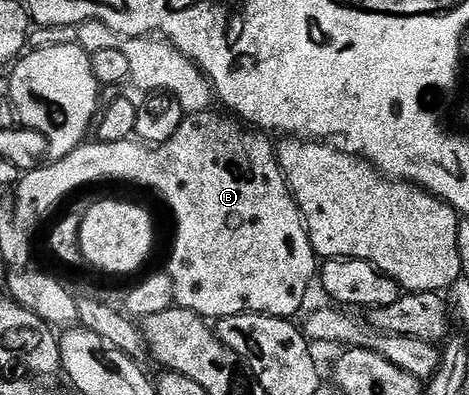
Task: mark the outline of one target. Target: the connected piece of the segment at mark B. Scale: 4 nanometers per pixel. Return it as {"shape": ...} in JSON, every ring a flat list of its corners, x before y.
{"shape":[[213,109,205,110,202,114,192,114,183,117,180,128,176,128,176,136,168,140,162,146,148,146,137,140,129,142,100,142,97,140,87,140,81,146,76,147,68,156,47,161,35,170,27,170,18,181,16,193,18,193,18,206,16,205,16,217,19,223,42,222,69,194,74,194,77,190,82,190,85,186,94,186,97,182,135,182,138,186,147,186,150,190,155,190,164,201,170,205,170,210,174,213,174,251,170,254,170,266,168,272,172,276,174,285,174,301,181,309,196,312,200,317,207,320,217,320,228,316,240,316,241,314,267,314,277,318,297,319,297,314,303,313,302,305,306,302,306,293,310,290,310,285,315,285,316,275,320,270,320,259,315,254,310,237,306,231,306,224,302,220,302,213,298,211,296,200,292,196,290,186,286,182,284,172,278,163,278,152,275,143,269,142,265,133,243,124,237,117,229,113,214,114]]}

